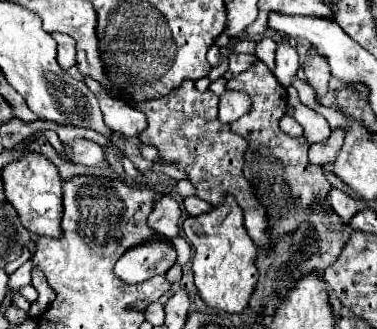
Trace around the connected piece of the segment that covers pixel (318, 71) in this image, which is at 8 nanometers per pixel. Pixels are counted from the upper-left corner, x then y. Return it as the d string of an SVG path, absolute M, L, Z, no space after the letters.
M309 47L307 59L303 63L303 71L307 75L307 83L315 89L317 95L327 93L327 83L331 79L331 71L329 71L327 59L317 51L317 47Z

